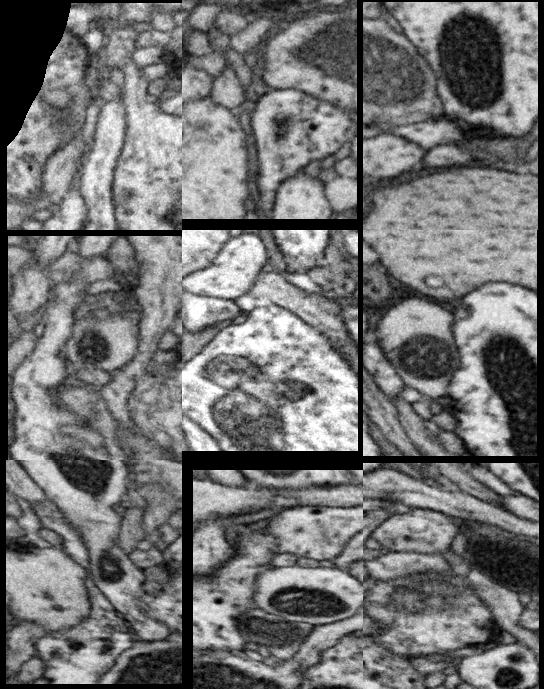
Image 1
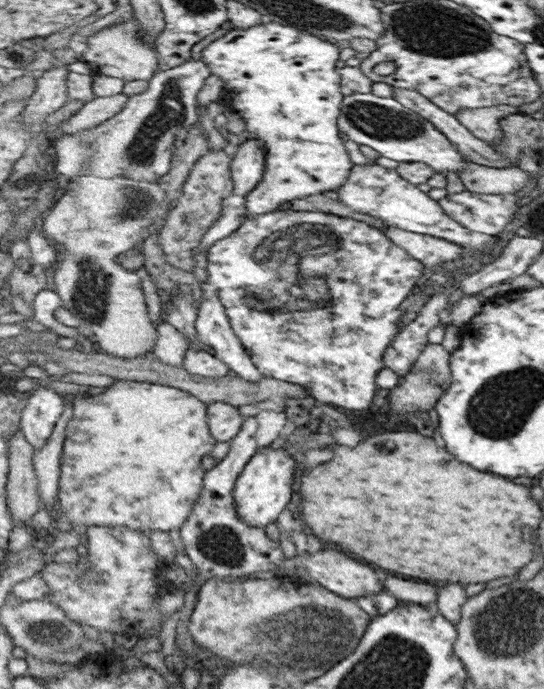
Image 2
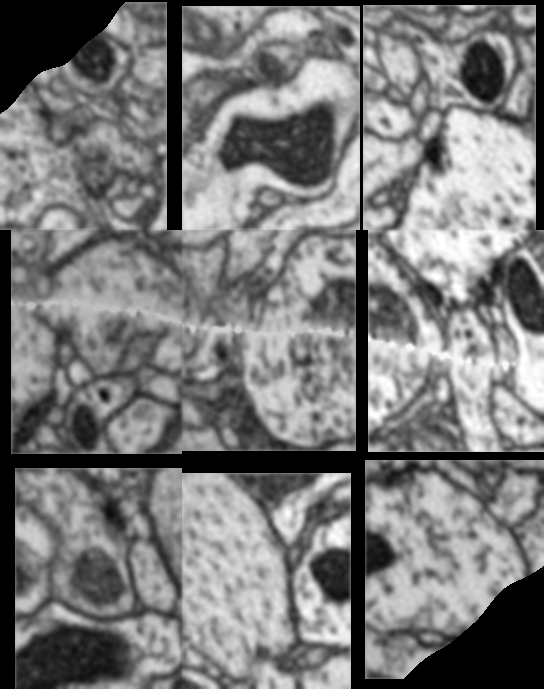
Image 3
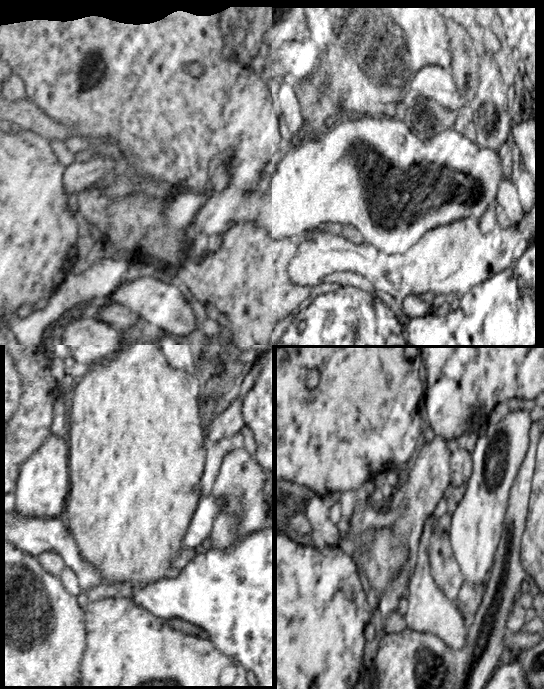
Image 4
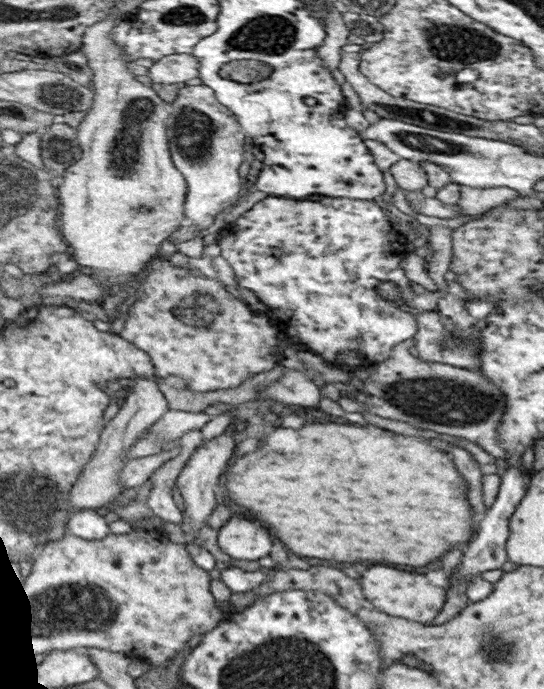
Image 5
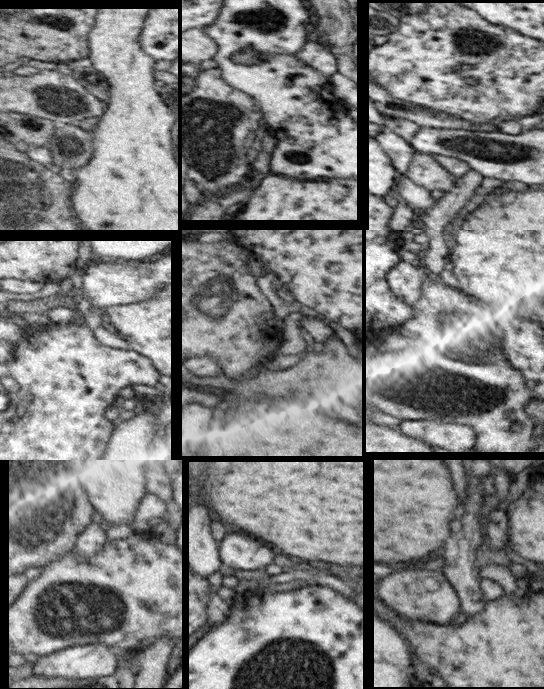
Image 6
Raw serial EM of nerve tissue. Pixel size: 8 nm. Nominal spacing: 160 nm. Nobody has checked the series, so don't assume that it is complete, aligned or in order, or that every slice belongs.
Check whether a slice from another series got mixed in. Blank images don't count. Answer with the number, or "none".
none

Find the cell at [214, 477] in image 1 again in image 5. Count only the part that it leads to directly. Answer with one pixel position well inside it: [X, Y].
[307, 151]

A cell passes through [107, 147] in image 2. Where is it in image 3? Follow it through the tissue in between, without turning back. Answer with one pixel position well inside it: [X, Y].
[392, 121]

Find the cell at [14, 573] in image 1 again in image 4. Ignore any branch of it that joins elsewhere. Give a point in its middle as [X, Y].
[520, 177]

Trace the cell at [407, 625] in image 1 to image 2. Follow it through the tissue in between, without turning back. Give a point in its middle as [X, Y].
[519, 132]

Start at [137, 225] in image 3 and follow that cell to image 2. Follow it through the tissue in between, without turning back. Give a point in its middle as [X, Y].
[45, 302]

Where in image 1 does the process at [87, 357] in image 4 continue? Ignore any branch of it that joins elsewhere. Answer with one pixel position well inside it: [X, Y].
[300, 214]

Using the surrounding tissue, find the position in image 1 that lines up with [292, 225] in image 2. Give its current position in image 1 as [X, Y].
[265, 475]

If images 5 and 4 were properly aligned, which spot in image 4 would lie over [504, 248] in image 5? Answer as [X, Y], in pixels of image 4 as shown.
[396, 568]

